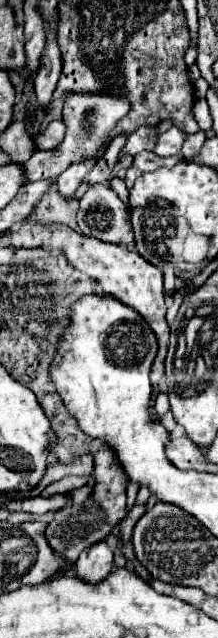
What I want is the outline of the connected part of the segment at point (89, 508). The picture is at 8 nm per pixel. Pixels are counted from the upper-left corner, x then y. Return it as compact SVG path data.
M100 444L98 452L94 454L94 462L94 476L98 478L94 494L84 504L68 504L62 510L54 512L54 518L46 526L46 538L50 548L60 552L68 566L76 564L82 550L96 542L102 542L112 532L112 528L126 516L126 488L130 484L130 478L122 470L122 464L118 462L114 450L108 444Z

